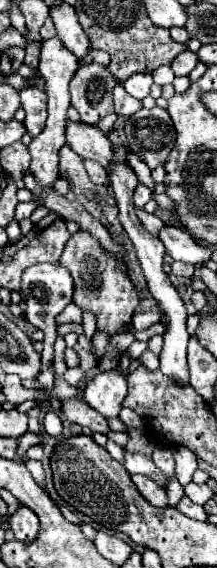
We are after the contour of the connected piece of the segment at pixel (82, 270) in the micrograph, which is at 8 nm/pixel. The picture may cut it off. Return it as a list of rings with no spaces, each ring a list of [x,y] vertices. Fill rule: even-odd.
[[[78,231],[70,237],[60,257],[60,265],[66,267],[74,279],[74,305],[96,315],[96,329],[108,335],[126,333],[132,325],[132,315],[140,303],[140,291],[130,279],[126,265],[118,261],[112,253],[106,253],[100,247],[98,239],[88,231]]]

